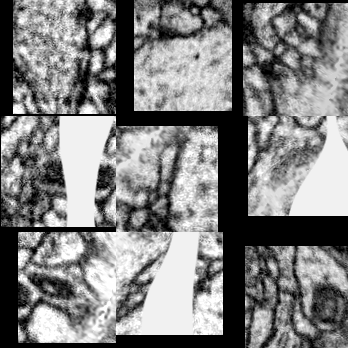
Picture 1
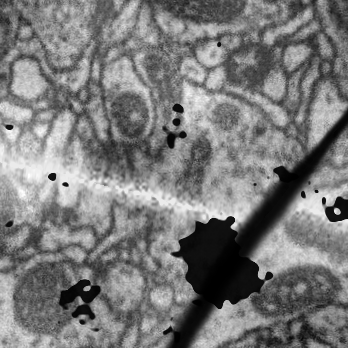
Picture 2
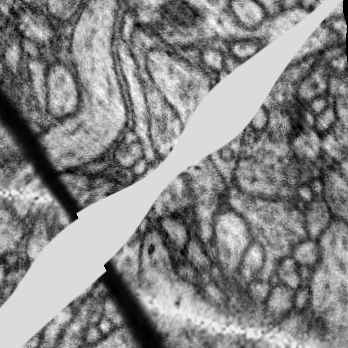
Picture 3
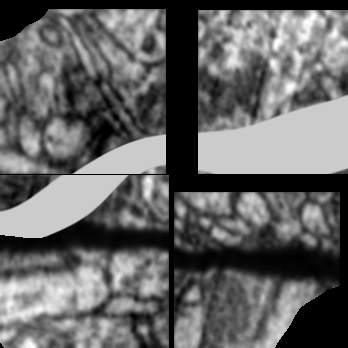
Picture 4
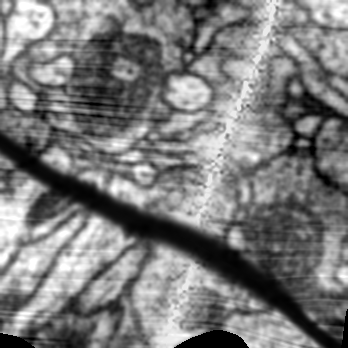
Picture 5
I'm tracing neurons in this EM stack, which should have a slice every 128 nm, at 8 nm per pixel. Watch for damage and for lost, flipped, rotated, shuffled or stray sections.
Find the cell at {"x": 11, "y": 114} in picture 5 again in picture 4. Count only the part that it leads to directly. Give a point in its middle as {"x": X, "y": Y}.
{"x": 41, "y": 66}

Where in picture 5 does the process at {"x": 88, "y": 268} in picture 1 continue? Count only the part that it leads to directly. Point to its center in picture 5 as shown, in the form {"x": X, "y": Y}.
{"x": 28, "y": 22}

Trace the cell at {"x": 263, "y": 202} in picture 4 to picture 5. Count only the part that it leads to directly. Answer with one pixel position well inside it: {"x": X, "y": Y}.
{"x": 187, "y": 92}

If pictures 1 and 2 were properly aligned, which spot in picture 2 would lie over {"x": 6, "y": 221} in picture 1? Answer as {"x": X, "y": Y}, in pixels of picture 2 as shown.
{"x": 155, "y": 53}

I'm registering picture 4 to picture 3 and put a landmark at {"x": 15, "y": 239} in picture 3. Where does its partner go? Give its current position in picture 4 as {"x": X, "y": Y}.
{"x": 121, "y": 335}

